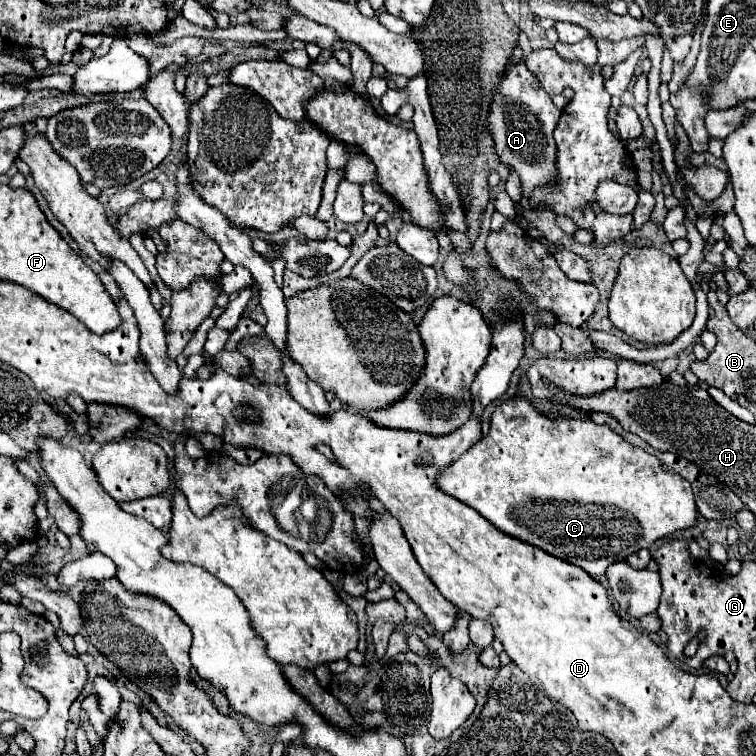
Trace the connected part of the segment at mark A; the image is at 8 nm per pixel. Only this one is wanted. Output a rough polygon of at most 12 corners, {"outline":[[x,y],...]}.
{"outline":[[524,62],[490,108],[500,160],[526,196],[554,182],[560,108]]}

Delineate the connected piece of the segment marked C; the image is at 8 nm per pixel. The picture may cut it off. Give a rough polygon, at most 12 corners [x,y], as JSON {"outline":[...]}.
{"outline":[[524,396],[438,476],[592,578],[696,526],[690,482]]}

